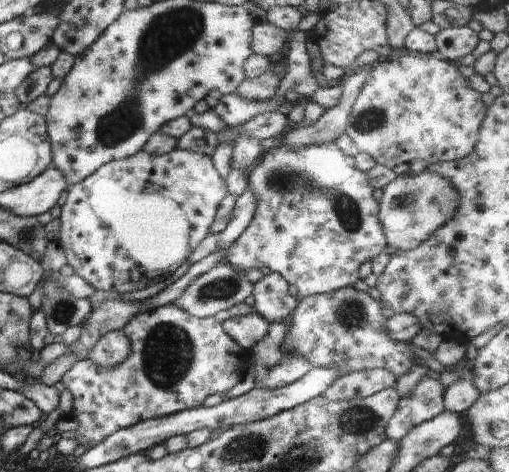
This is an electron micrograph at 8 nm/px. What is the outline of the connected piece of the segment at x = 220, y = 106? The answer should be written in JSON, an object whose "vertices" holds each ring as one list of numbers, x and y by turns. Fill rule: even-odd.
{"vertices":[[238,93,223,95,213,108,228,128,237,127,261,112,278,110,280,103,276,98,266,103,246,101]]}

